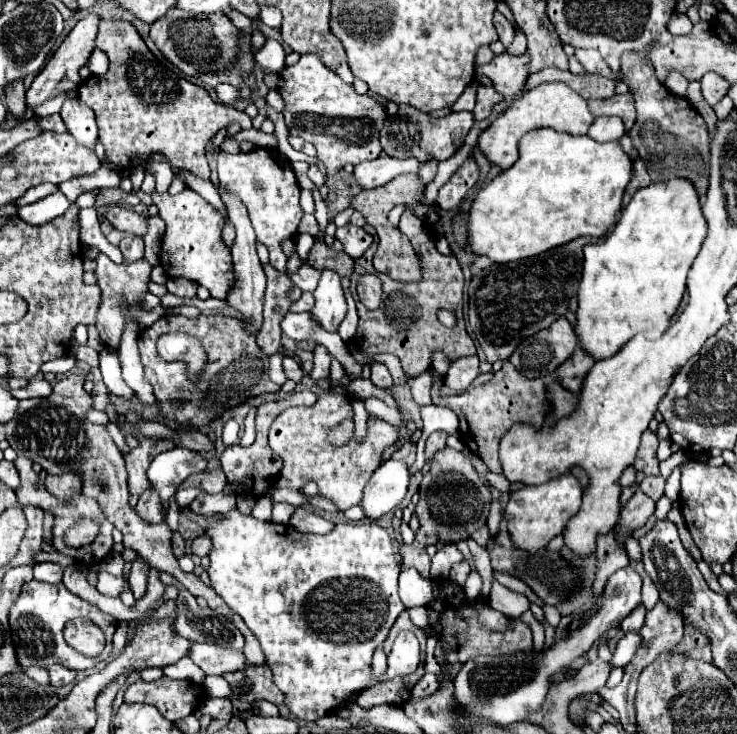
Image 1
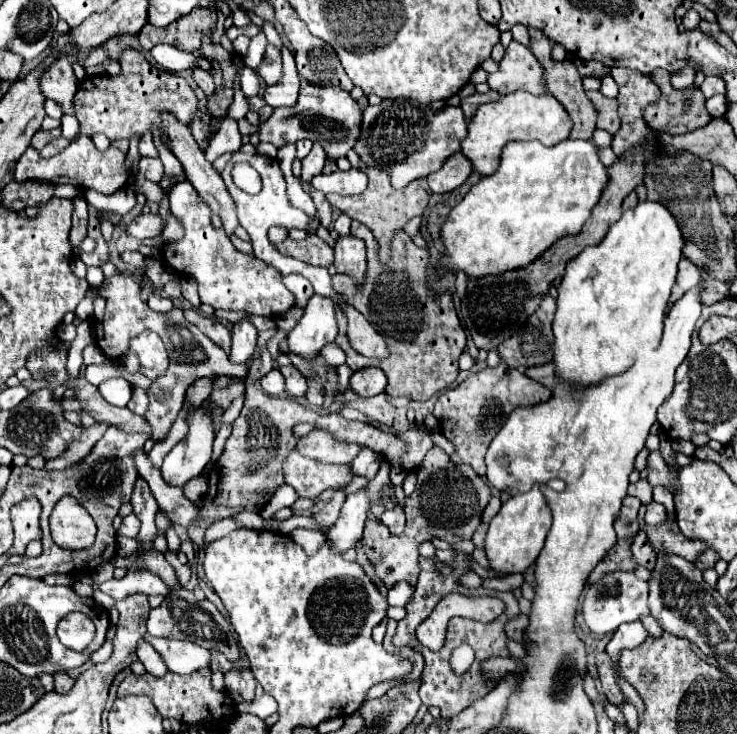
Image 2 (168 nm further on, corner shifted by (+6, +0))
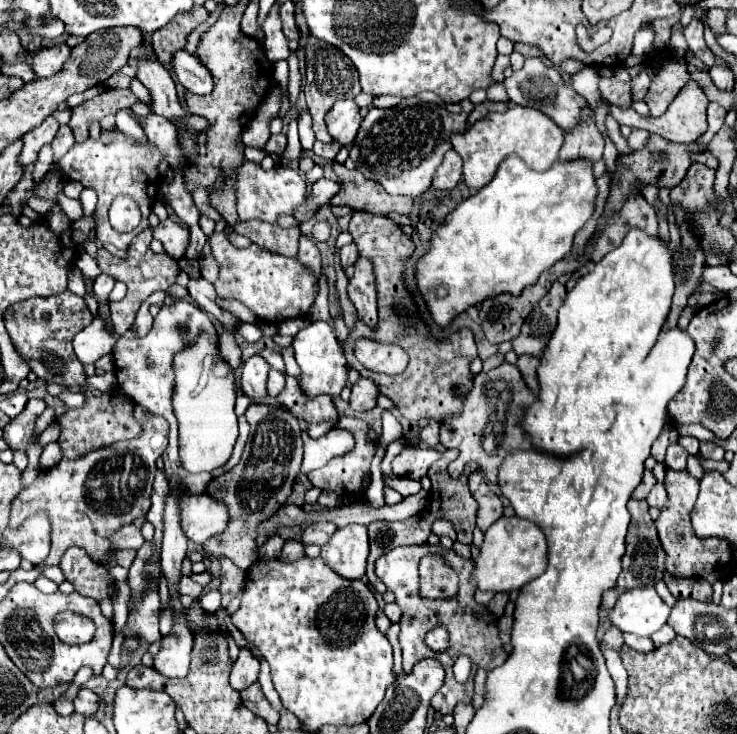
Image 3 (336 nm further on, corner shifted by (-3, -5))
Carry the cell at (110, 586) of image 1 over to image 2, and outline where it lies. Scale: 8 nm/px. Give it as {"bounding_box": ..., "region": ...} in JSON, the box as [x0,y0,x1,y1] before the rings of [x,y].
{"bounding_box":[99,571,171,601],"region":[[[127,571],[123,579],[111,579],[99,585],[99,589],[107,595],[111,595],[115,601],[129,597],[133,593],[145,593],[145,595],[169,595],[171,587],[165,585],[157,573],[151,571]]]}

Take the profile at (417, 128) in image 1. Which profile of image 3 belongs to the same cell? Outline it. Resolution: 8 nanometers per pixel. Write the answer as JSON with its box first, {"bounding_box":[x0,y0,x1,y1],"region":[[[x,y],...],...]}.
{"bounding_box":[350,98,466,198],"region":[[[404,98],[398,106],[388,110],[370,108],[350,148],[350,158],[366,178],[380,182],[388,194],[416,198],[430,188],[444,154],[452,148],[450,136],[466,130],[466,118],[466,112],[452,114],[420,98]]]}

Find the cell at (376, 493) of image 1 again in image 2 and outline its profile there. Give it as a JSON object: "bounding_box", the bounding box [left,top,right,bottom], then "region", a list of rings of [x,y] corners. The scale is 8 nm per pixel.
{"bounding_box":[325,491,371,553],"region":[[[357,491],[347,497],[345,505],[341,507],[341,515],[337,523],[327,531],[325,539],[331,541],[331,549],[335,553],[345,553],[347,549],[355,547],[361,541],[363,525],[365,525],[365,511],[371,507],[365,491]]]}

